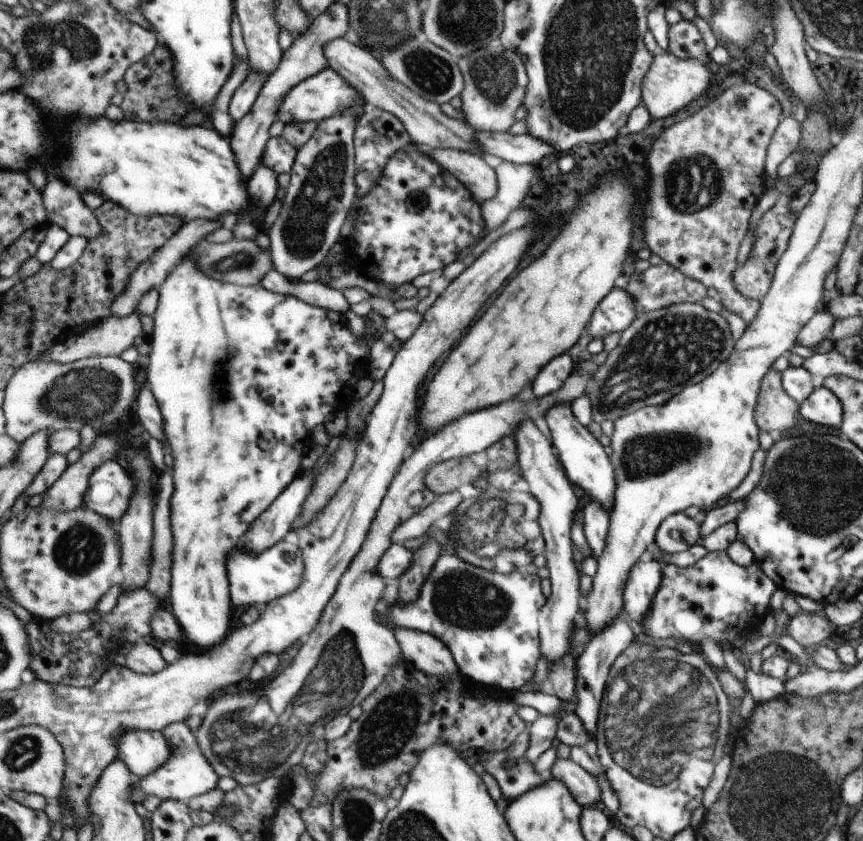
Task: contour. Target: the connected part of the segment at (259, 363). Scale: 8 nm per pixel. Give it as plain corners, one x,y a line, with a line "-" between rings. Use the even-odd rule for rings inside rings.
187,258
185,262
177,262
175,264
175,268
173,268
173,272
169,272
169,278
163,282
161,289
159,290
160,297
158,299
158,307
153,315
154,319
154,331
150,336
150,343
152,346
151,353
147,356
147,378
151,380
148,382
149,384
153,384
150,386
152,388
153,395
157,400
159,400
159,405
161,408
161,413
165,418
165,431
167,432
167,441
170,443
172,449
172,457
175,462
175,496
173,496
173,502
171,502
171,508
173,508
173,512
171,512
171,522
173,522
173,534
175,534
175,554
173,554
173,590
171,590
171,604
173,604
173,612
175,612
175,616
177,616
177,620
179,620
179,626
183,624
183,634
185,634
185,638
183,638
184,643
182,643
182,648
187,648
189,650
189,646
185,646
185,642
189,642
189,644
193,644
193,646
197,646
199,650
211,650
213,646
217,646
217,644
221,644
223,640
225,640
225,636
227,636
227,632
229,632
229,628
231,628
231,592
229,592
229,578
227,578
227,558
229,558
229,554
237,548
237,544
239,544
239,540
243,538
243,534
251,528
251,524
271,506
271,504
275,503
275,500
278,500
278,497
282,495
284,491
295,481
297,476
300,476
303,466
303,458
305,454
309,451
313,450
314,441
311,439
311,432
313,432
313,428
315,426
319,426
319,424
327,424
327,420
329,420
329,416
334,412
339,412
341,410
348,410
351,407
351,404
354,401
354,394
356,390
356,385
361,384
361,382
365,382
365,384
373,385
374,382
371,382
371,379
368,377
368,353
370,352
370,341
365,336
364,338
353,338
351,336
351,328
349,328
349,322
346,322
346,318
343,313
339,312
331,312
331,310
325,310
325,308
317,308
317,306
313,307
311,304
307,304
307,302
303,302
303,300
299,300
299,298
295,298
293,296
285,296
283,294
275,294
274,292
269,292
269,290
265,290
263,286
240,286
239,284
221,284
221,282
217,282
217,280
213,280
213,278
209,278
201,268
199,268
199,264
197,262
193,262
191,258
-
263,434
265,434
265,442
271,446
270,450
265,450
265,448
261,448
261,440
263,440

